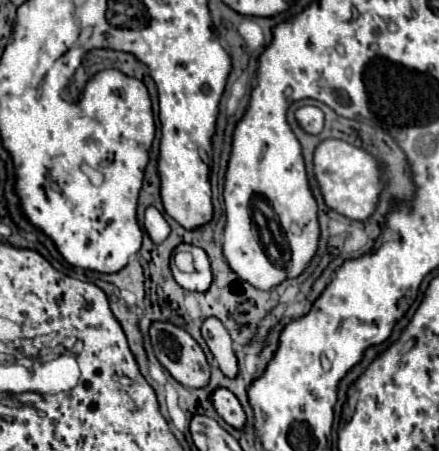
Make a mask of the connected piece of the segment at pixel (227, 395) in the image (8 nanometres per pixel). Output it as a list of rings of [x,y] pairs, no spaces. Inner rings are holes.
[[[216,388],[212,394],[210,394],[210,400],[218,412],[220,418],[224,418],[224,422],[228,422],[230,426],[234,428],[242,428],[244,426],[244,410],[240,406],[240,402],[236,400],[236,396],[226,390],[226,388]]]

